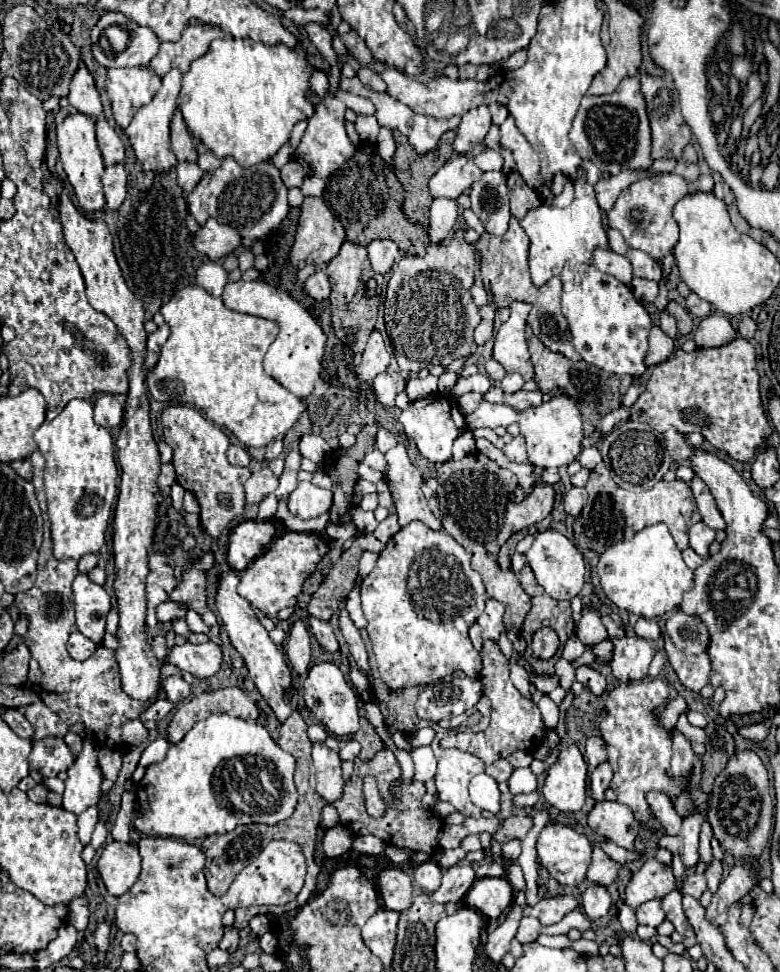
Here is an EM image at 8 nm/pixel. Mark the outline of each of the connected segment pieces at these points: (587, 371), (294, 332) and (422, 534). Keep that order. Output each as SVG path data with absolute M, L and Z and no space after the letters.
M527 331L528 349L531 355L531 361L535 365L535 381L539 385L539 389L547 395L557 395L557 393L569 393L571 399L581 401L579 403L579 411L583 415L583 427L585 427L585 435L591 437L599 425L599 421L603 419L603 415L607 415L609 411L615 411L621 407L621 397L623 393L631 387L633 377L631 375L607 375L605 371L601 371L599 367L585 363L585 361L571 361L561 353L553 353L551 349L547 349L531 331Z
M229 281L221 295L227 309L249 313L265 319L273 319L279 323L279 335L271 343L267 355L265 355L265 371L279 381L285 389L289 389L295 397L305 399L311 391L315 381L321 373L321 357L325 349L325 333L315 321L293 297L289 297L285 291L275 289L267 285L265 281Z
M411 521L391 537L373 571L361 583L367 631L387 689L403 691L405 687L427 685L457 669L467 677L478 678L482 661L467 631L481 615L485 601L481 575L471 569L463 545L443 529L431 531L421 521Z

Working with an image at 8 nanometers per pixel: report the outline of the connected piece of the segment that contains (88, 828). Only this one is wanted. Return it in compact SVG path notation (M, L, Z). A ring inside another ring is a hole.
M89 807L87 811L83 811L83 813L79 815L79 841L81 841L83 845L89 845L91 833L93 833L98 819L97 807Z

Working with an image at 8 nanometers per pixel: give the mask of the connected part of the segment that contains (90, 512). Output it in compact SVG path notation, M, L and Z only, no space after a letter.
M71 399L65 409L35 431L35 443L45 457L45 493L51 521L53 555L79 561L87 553L99 553L105 541L111 509L117 499L117 465L113 437L95 425L93 405Z

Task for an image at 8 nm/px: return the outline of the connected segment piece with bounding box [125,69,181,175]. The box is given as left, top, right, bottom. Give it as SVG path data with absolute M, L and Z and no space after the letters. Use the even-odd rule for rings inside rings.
M171 69L163 77L163 85L155 93L151 103L143 105L135 113L131 125L125 129L125 133L127 133L129 141L131 141L131 147L135 151L135 157L141 161L145 171L155 171L157 175L165 175L173 165L177 165L177 159L175 159L175 155L171 153L171 147L169 147L169 125L171 125L171 113L177 107L179 89L181 89L181 71L179 69Z

